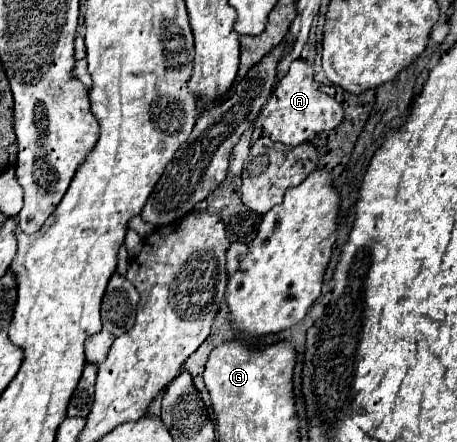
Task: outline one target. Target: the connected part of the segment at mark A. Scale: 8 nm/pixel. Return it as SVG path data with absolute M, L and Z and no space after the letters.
M296 59L296 63L290 65L288 75L276 85L272 97L262 109L260 121L262 121L262 135L270 137L272 141L284 143L284 145L302 145L306 141L312 141L322 131L336 129L344 119L342 105L330 97L328 93L322 93L318 85L314 83L314 69L302 59Z

